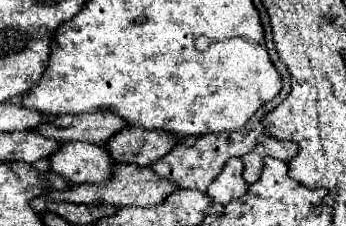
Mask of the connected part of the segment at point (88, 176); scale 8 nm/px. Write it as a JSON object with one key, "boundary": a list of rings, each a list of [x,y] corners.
{"boundary":[[[62,143],[58,151],[54,151],[48,157],[48,173],[60,175],[62,179],[66,179],[72,185],[78,183],[102,183],[108,179],[108,175],[112,175],[112,159],[106,153],[106,149],[102,145],[94,145],[94,143]]]}

